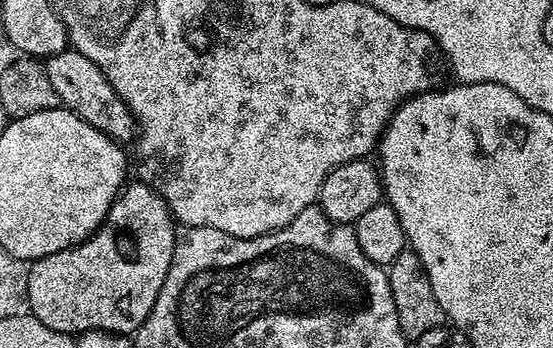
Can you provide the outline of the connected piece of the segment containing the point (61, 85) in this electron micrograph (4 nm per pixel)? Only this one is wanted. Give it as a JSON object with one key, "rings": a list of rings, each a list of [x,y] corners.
{"rings":[[[67,48],[60,54],[51,54],[45,59],[44,67],[49,83],[52,84],[52,88],[56,88],[59,103],[71,114],[82,118],[119,144],[126,144],[129,138],[131,141],[135,137],[136,127],[130,117],[130,111],[126,109],[102,70],[92,64],[88,56],[76,49]]]}

